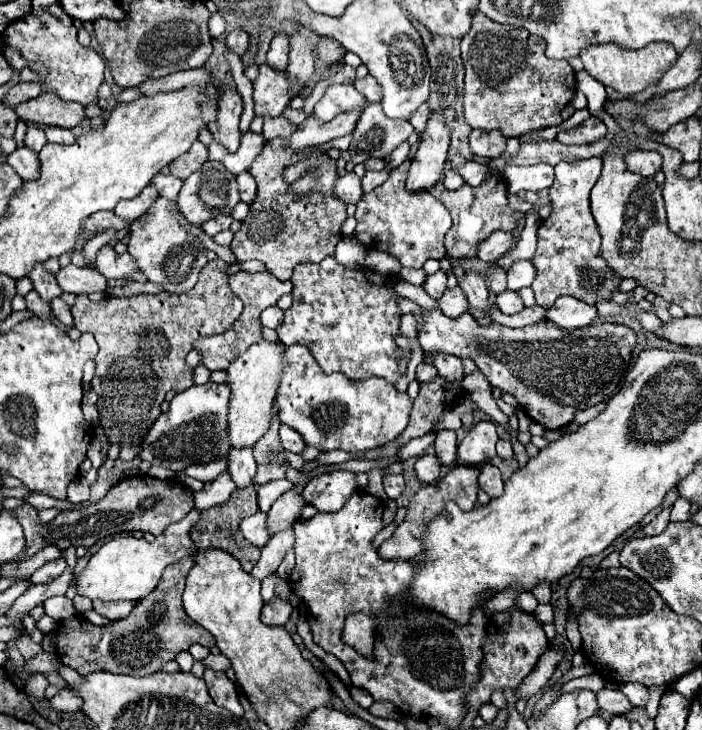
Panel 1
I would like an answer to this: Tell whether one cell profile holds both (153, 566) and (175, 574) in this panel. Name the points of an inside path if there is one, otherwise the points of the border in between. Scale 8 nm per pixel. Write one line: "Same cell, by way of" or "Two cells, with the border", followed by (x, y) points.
Two cells, with the border (136, 601), (141, 601), (155, 590), (159, 585), (165, 568), (169, 567), (169, 564), (174, 564), (183, 558), (194, 556)

